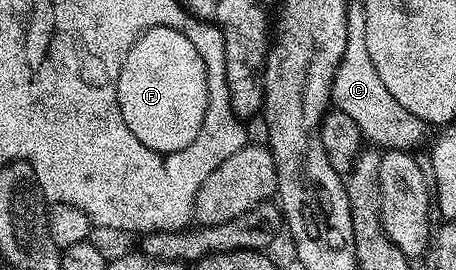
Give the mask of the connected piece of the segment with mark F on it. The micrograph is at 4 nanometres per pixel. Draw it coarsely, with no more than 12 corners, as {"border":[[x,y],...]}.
{"border":[[155,29],[121,67],[133,135],[193,143],[208,107],[200,52]]}

